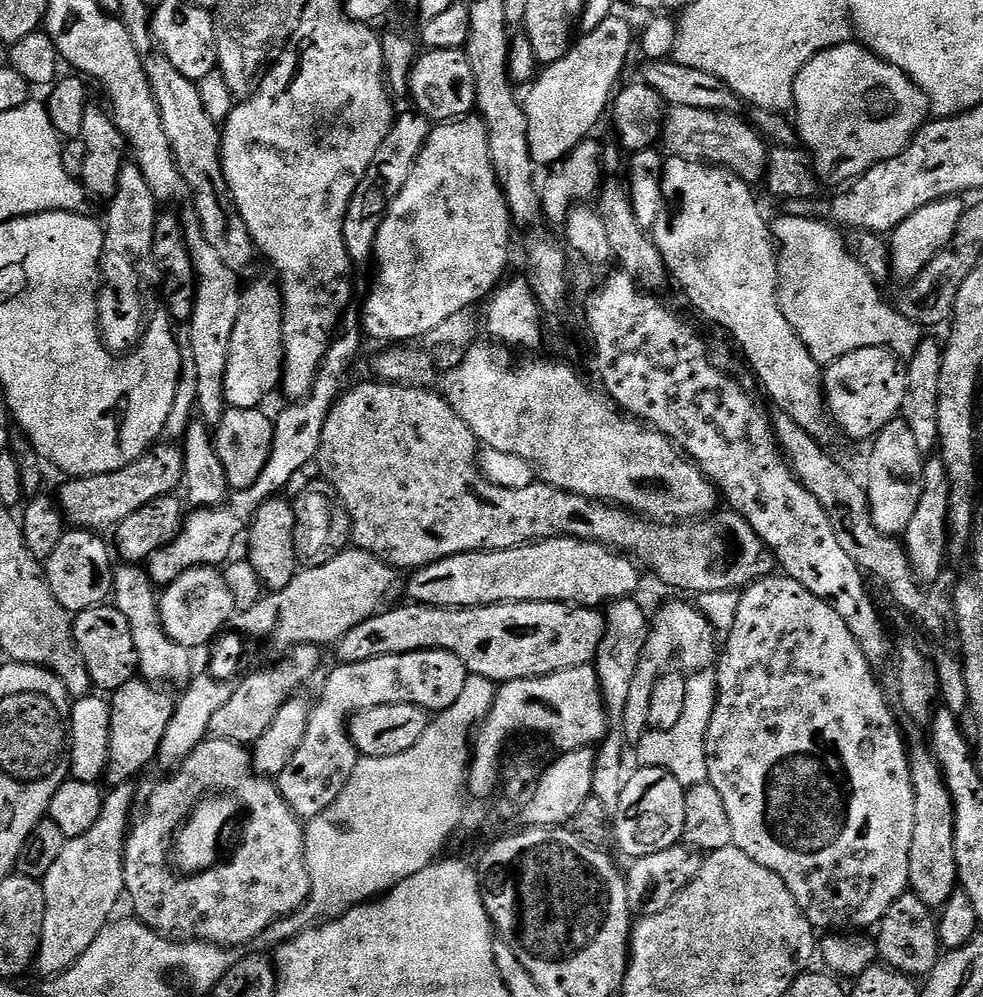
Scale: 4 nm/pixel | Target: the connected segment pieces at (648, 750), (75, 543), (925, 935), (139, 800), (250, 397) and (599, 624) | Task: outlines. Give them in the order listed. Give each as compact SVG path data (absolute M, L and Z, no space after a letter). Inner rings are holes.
M700 670L688 676L686 707L682 718L673 728L648 730L636 748L636 764L641 768L664 768L674 774L678 782L685 786L705 783L708 779L708 727L712 711L716 705L716 675L712 670Z
M68 530L65 531L62 542L58 542L58 546L54 546L52 552L46 556L46 571L48 573L48 581L52 589L60 601L64 603L64 607L73 614L84 612L87 608L94 608L105 603L104 600L113 595L114 585L116 582L117 565L112 564L112 552L108 549L108 544L100 536L95 536L92 530Z
M909 890L900 896L878 925L878 952L889 965L916 978L924 978L942 955L938 920L920 895ZM885 956L885 957L884 957Z
M211 736L190 749L183 757L185 760L181 762L177 772L172 772L169 776L160 776L157 780L139 781L140 788L138 784L134 792L134 800L138 807L130 817L128 839L124 842L124 890L127 899L132 899L132 908L137 912L133 913L146 922L149 928L155 928L161 934L221 946L248 944L251 940L258 939L275 920L280 920L299 908L301 911L311 897L314 872L308 858L306 824L304 820L299 820L301 817L290 803L289 797L281 789L280 793L264 777L267 775L254 771L254 756L249 749L247 752L236 740L227 740L224 736ZM215 788L220 791L217 793L231 794L237 801L240 799L248 811L248 817L244 820L244 833L240 836L240 845L233 850L229 860L221 859L210 868L184 874L188 876L179 876L172 869L174 837L183 828L193 807L209 794L215 793L212 792Z
M260 284L243 293L240 318L234 328L228 351L228 371L224 388L228 392L228 404L232 406L256 406L272 391L281 387L284 377L284 306L281 293L268 284Z
M496 600L492 604L462 604L459 606L449 606L447 604L422 604L411 602L412 604L400 604L397 608L385 607L376 615L366 618L366 622L358 622L354 630L350 630L345 636L339 637L336 652L340 655L339 659L345 664L353 664L359 660L369 660L375 656L385 656L391 652L416 652L419 648L449 648L452 652L457 652L463 657L465 664L468 665L469 673L485 676L487 680L493 682L503 682L506 680L525 680L530 676L545 676L558 670L592 664L596 658L596 651L602 646L602 642L609 635L608 622L605 613L599 612L596 606L577 606L572 602L562 600Z

